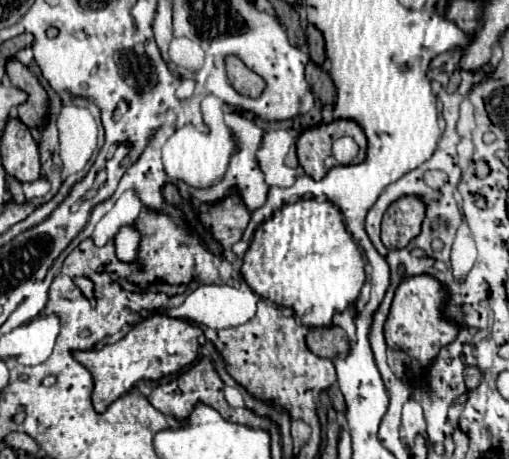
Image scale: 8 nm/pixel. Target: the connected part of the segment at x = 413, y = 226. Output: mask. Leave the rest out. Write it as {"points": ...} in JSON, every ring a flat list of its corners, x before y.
{"points":[[405,196,389,206,383,216,381,240,387,248,399,250,421,231,426,206,419,198]]}

